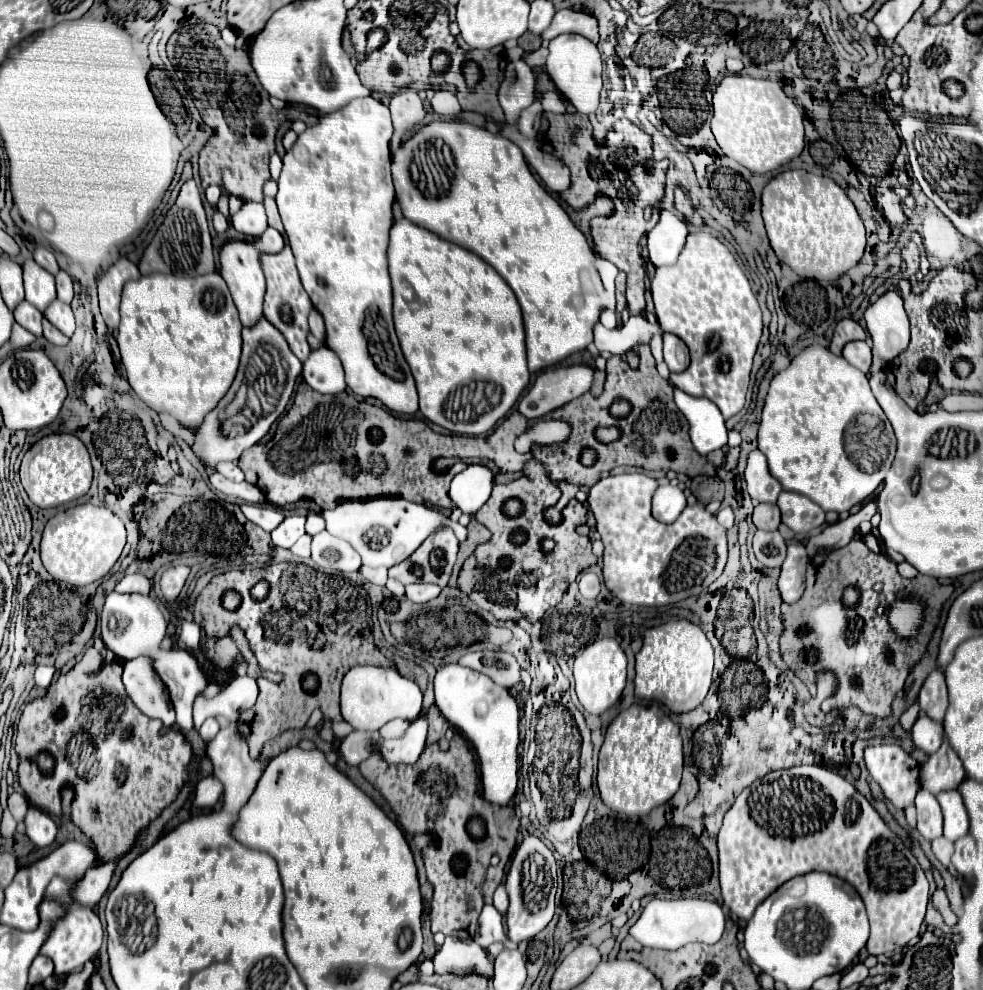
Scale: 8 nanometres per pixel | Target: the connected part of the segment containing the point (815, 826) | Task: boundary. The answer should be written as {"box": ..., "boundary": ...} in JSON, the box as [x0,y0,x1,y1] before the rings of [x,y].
{"box":[717,766,929,956],"boundary":[[[821,766],[775,770],[753,782],[737,796],[735,804],[725,814],[717,844],[723,904],[741,920],[749,920],[755,908],[789,878],[821,870],[839,876],[861,894],[871,922],[871,936],[867,942],[869,954],[893,956],[919,936],[929,900],[929,882],[923,868],[901,838],[881,820],[869,800],[845,778]]]}

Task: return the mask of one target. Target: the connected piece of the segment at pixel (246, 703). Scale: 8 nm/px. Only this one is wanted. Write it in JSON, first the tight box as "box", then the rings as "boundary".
{"box":[193,676,257,728],"boundary":[[[243,676],[235,678],[229,688],[219,692],[215,698],[205,698],[203,692],[197,694],[197,700],[193,702],[193,720],[195,728],[203,724],[203,720],[209,717],[223,716],[231,722],[239,720],[239,714],[247,708],[251,708],[257,700],[257,684],[253,678]]]}

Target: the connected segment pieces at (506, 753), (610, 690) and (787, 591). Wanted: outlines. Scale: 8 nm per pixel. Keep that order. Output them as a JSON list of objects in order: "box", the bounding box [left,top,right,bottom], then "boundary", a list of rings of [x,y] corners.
[{"box":[435,664,519,806],"boundary":[[[445,664],[435,674],[435,704],[451,726],[459,728],[475,746],[485,800],[507,806],[517,790],[517,746],[519,706],[509,690],[497,686],[489,676],[459,664]]]},{"box":[573,638,627,714],"boundary":[[[599,638],[589,644],[577,658],[573,666],[573,676],[577,684],[577,698],[589,714],[603,714],[611,708],[625,688],[627,678],[627,656],[613,638]]]},{"box":[779,542,809,604],"boundary":[[[791,542],[787,546],[787,558],[781,566],[779,576],[779,592],[785,604],[797,602],[805,592],[805,568],[807,568],[809,556],[803,544]]]}]

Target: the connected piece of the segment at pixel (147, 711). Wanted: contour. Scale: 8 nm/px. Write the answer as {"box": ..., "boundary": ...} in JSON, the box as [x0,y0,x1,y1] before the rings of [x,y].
{"box":[123,656,175,726],"boundary":[[[139,656],[123,662],[123,684],[129,698],[145,716],[159,718],[165,726],[175,724],[175,710],[169,692],[165,692],[165,684],[161,684],[161,678],[153,672],[153,660]]]}

